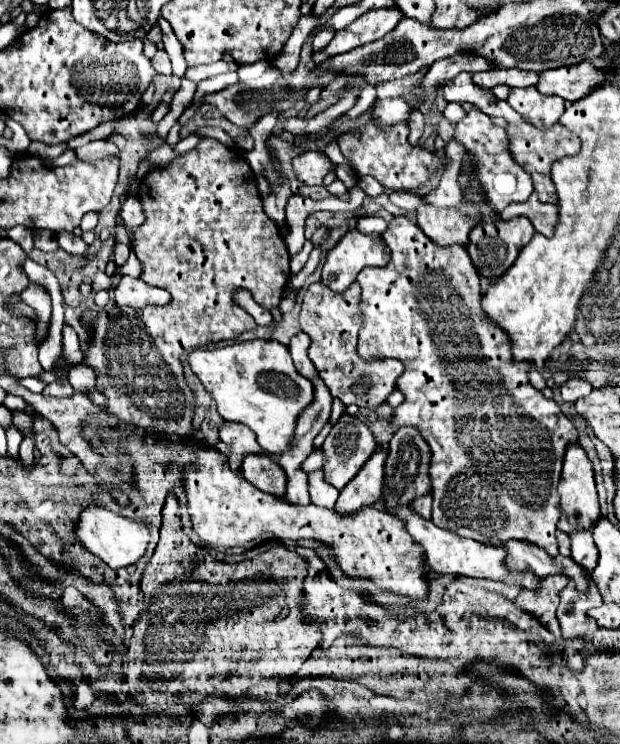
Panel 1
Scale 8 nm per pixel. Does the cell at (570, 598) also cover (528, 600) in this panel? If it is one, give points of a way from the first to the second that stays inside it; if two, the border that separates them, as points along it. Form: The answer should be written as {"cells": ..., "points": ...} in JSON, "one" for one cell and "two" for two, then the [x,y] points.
{"cells":"two","points":[[561,640],[562,631],[556,612],[560,605],[560,594],[569,584],[570,580]]}

